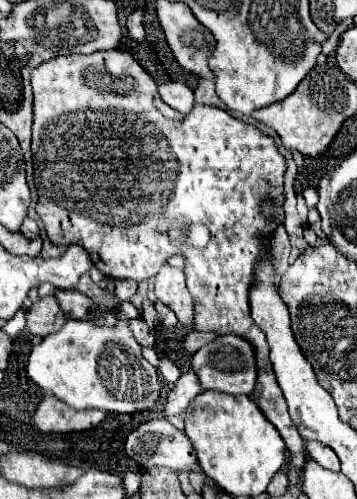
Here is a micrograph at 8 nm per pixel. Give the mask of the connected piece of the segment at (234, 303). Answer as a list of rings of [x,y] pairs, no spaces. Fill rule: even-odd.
[[[101,51],[101,53],[91,53],[91,55],[59,55],[47,63],[41,63],[39,67],[35,67],[31,71],[31,87],[33,87],[33,111],[35,111],[35,119],[33,119],[33,141],[31,141],[31,151],[33,151],[33,167],[35,167],[35,185],[37,185],[37,195],[39,195],[39,203],[37,203],[37,215],[41,217],[45,231],[51,239],[51,243],[55,245],[71,245],[77,243],[81,245],[93,265],[107,277],[111,279],[133,279],[133,281],[147,281],[149,277],[153,277],[157,273],[157,269],[161,267],[163,261],[167,261],[169,257],[181,253],[187,259],[185,265],[185,275],[187,275],[187,287],[189,293],[195,301],[195,329],[199,331],[217,331],[219,335],[225,333],[233,333],[233,335],[241,335],[245,339],[249,339],[255,345],[257,351],[257,367],[259,367],[259,379],[257,379],[257,387],[253,391],[253,399],[255,403],[259,403],[263,415],[277,427],[277,431],[281,433],[283,441],[287,443],[287,449],[291,453],[291,461],[289,465],[295,467],[295,471],[299,473],[303,463],[305,463],[305,443],[297,431],[297,427],[293,425],[289,411],[287,411],[287,403],[283,399],[283,393],[275,381],[275,373],[269,361],[269,347],[267,347],[267,339],[265,333],[253,323],[253,319],[249,317],[249,285],[251,285],[251,275],[253,275],[253,265],[255,261],[261,257],[261,235],[267,235],[269,231],[273,231],[273,223],[265,223],[265,219],[261,217],[261,199],[263,195],[271,193],[277,201],[283,203],[283,173],[285,173],[285,159],[283,155],[279,155],[275,143],[271,137],[267,137],[265,133],[261,133],[257,127],[247,125],[235,117],[231,117],[227,111],[217,109],[217,107],[209,107],[209,105],[195,105],[193,111],[189,115],[181,115],[179,111],[171,109],[167,103],[163,103],[159,99],[157,93],[157,85],[153,81],[153,77],[133,59],[131,53],[127,51]],[[193,223],[203,223],[209,233],[211,239],[205,247],[193,247],[185,239],[185,229]]]

